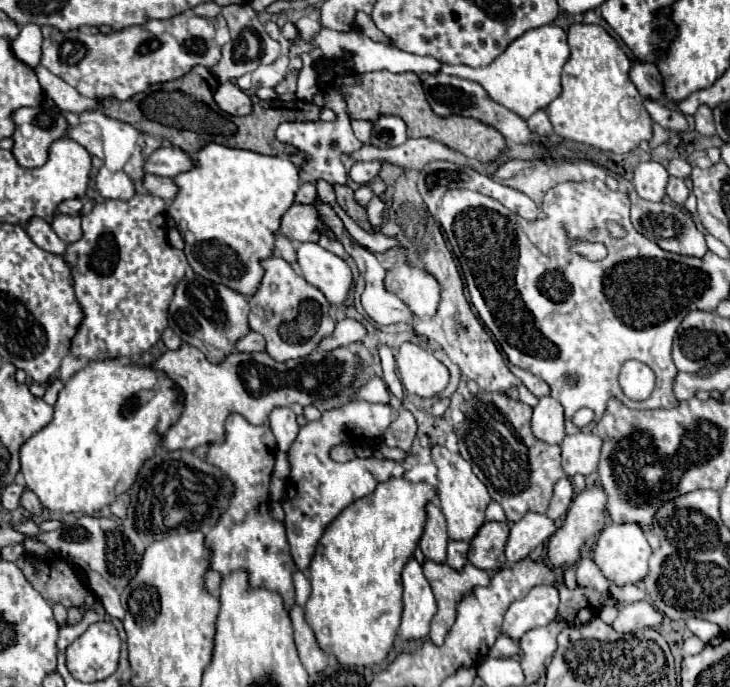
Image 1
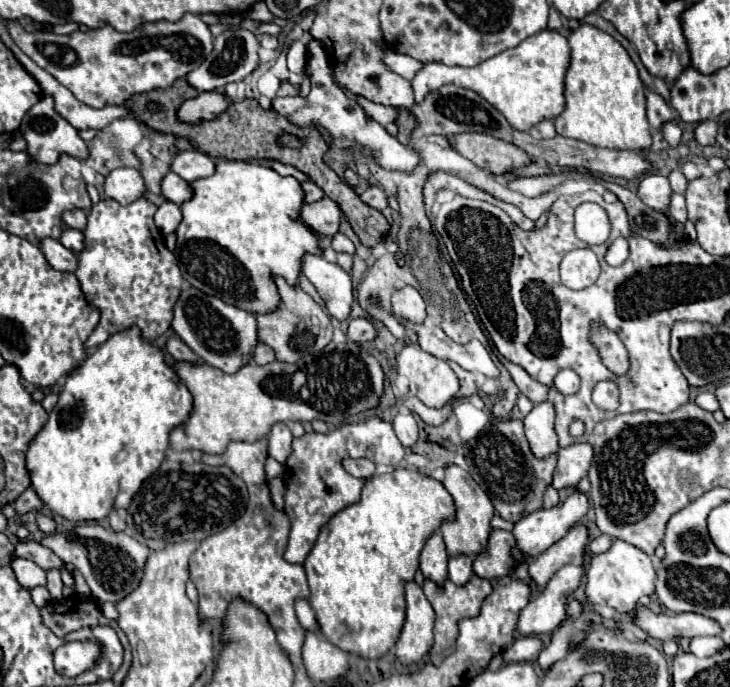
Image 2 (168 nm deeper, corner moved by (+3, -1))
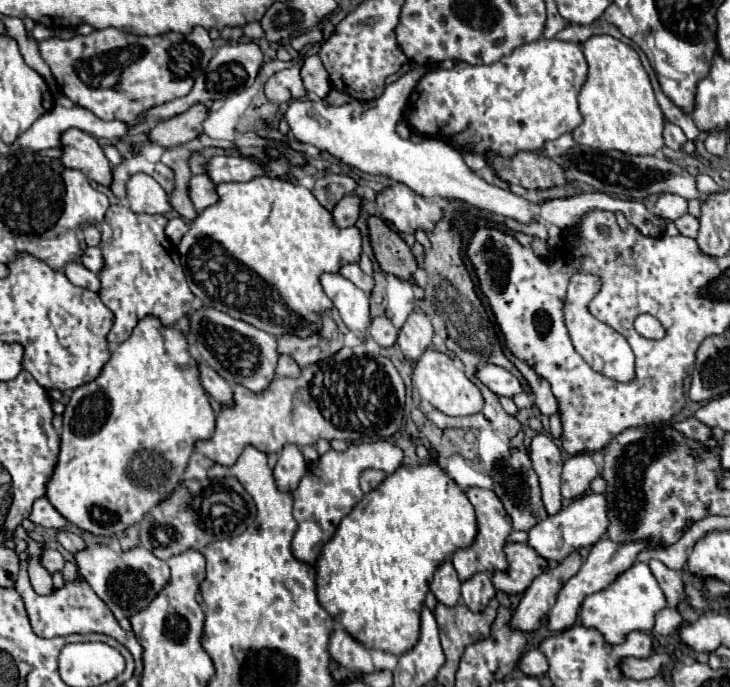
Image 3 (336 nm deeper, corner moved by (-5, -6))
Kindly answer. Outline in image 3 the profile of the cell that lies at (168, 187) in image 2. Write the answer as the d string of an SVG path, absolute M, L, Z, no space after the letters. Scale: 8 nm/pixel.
M198 174L198 176L190 178L188 196L190 196L196 210L204 210L204 208L216 204L218 194L214 188L216 188L216 184L206 174Z

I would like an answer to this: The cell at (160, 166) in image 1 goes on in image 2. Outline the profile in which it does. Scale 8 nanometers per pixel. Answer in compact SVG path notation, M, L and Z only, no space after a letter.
M182 151L180 155L174 157L172 171L184 177L186 181L196 181L200 177L210 177L214 175L216 169L216 159L202 151Z

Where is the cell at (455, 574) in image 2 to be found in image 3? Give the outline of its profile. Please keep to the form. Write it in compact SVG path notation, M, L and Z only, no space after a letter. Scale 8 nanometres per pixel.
M478 572L462 582L462 600L474 612L484 610L494 594L496 590L490 582L490 576L484 572Z

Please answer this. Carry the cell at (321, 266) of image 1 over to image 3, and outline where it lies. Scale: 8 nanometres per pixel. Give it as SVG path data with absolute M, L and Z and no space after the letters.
M326 272L320 276L322 288L332 304L338 308L344 324L352 330L360 340L366 338L366 328L370 324L368 314L368 294L360 290L356 284L346 280L338 272Z

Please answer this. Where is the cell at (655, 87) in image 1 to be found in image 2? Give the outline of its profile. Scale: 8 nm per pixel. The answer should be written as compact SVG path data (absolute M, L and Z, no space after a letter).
M646 91L646 111L648 111L648 121L654 129L662 129L664 123L674 121L674 113L668 107L668 103L652 91Z

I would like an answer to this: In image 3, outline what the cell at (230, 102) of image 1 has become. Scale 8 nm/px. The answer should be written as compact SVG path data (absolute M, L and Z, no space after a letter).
M196 104L190 110L186 110L184 114L158 122L156 128L152 128L148 132L150 140L164 148L176 146L180 142L190 142L204 132L202 122L208 118L208 114L210 114L210 110L204 104Z

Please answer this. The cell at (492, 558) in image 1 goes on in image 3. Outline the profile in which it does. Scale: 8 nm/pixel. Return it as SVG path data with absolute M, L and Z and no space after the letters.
M506 542L504 546L508 568L504 572L492 572L492 584L496 590L502 590L506 594L518 594L524 592L530 582L548 570L548 562L536 554L528 544L518 542Z

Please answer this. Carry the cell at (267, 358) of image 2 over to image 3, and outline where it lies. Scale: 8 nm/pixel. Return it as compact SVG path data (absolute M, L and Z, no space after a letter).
M280 354L278 366L276 366L276 376L298 376L298 374L300 374L298 364L288 354Z

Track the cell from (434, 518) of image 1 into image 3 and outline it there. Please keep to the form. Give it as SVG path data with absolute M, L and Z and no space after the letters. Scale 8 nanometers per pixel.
M450 560L442 562L436 568L434 578L430 582L430 590L434 592L436 600L446 606L454 606L460 602L460 578Z

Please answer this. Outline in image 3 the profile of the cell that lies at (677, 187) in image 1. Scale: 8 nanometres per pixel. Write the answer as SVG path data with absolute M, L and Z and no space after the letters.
M684 214L680 216L678 220L674 220L676 228L680 230L682 236L690 236L690 238L696 238L698 234L698 220L692 216L692 214Z

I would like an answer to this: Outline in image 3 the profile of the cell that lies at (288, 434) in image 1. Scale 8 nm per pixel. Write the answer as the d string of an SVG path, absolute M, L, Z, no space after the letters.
M288 444L279 454L278 464L274 468L276 484L282 492L292 492L298 488L298 482L306 474L308 464L298 446Z

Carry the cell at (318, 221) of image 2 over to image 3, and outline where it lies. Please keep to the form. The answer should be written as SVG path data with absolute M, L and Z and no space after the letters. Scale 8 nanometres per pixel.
M344 196L334 206L332 220L340 228L348 228L348 226L354 226L354 222L358 220L358 212L360 212L360 200L354 198L354 196Z

